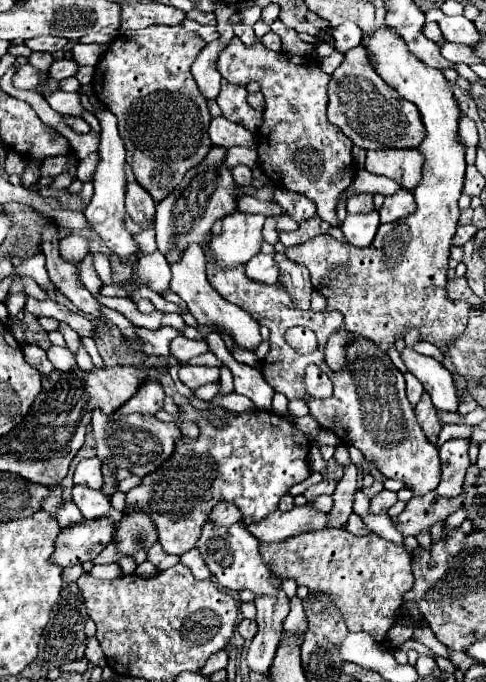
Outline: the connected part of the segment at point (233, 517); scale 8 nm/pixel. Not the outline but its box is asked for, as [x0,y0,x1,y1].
[211,502,241,526]

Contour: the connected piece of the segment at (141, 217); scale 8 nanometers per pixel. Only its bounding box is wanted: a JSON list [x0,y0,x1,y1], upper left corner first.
[125,182,155,226]

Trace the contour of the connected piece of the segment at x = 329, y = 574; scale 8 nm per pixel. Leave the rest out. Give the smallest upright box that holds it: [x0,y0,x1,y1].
[261,528,413,642]

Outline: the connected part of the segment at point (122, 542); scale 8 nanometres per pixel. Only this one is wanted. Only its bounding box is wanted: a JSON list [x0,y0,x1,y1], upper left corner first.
[113,510,159,564]

